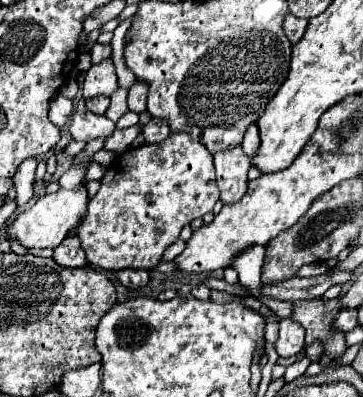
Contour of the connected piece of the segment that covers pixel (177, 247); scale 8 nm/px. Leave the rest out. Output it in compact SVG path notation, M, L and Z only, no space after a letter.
M178 239L178 241L174 241L174 243L172 243L172 245L170 245L170 247L168 247L166 251L164 251L164 255L162 255L162 259L164 259L164 261L174 261L174 259L176 259L176 257L178 257L178 255L180 255L180 253L182 253L184 249L186 249L184 245L186 245L186 243L184 243L182 239Z

